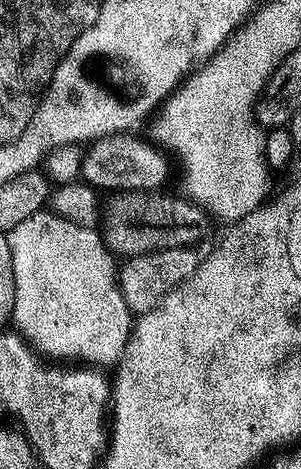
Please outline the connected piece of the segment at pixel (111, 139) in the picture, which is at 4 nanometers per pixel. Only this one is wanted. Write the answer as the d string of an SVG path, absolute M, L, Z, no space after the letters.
M121 133L97 139L87 148L80 174L83 182L96 188L97 192L111 193L156 193L168 179L169 156L155 142L135 139L135 134Z

